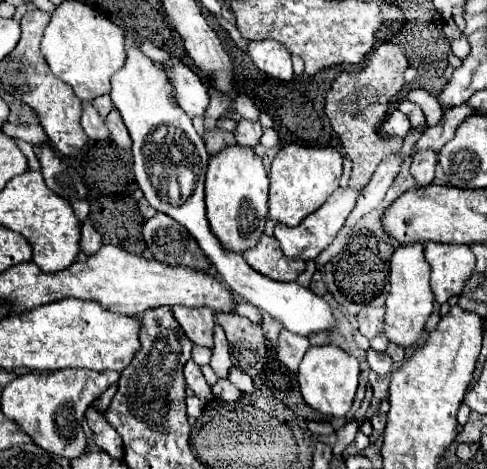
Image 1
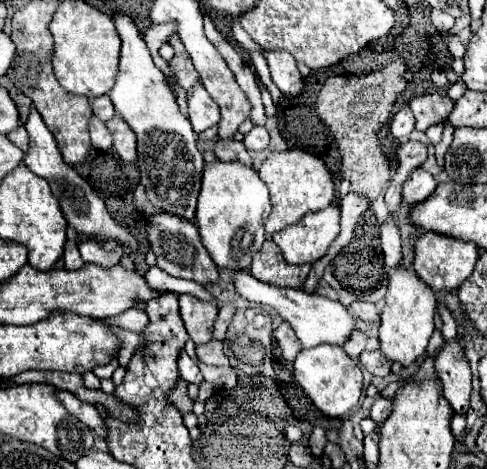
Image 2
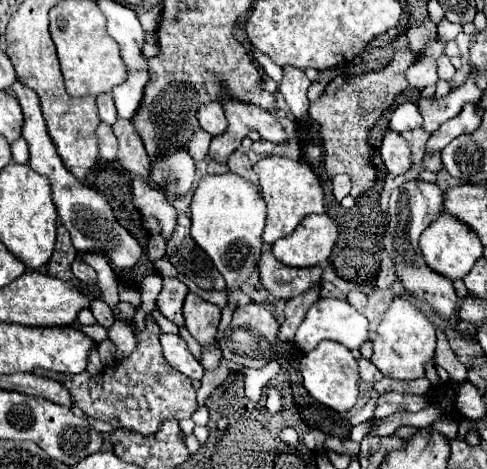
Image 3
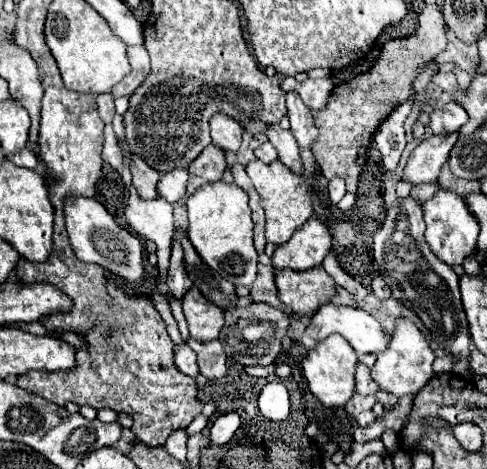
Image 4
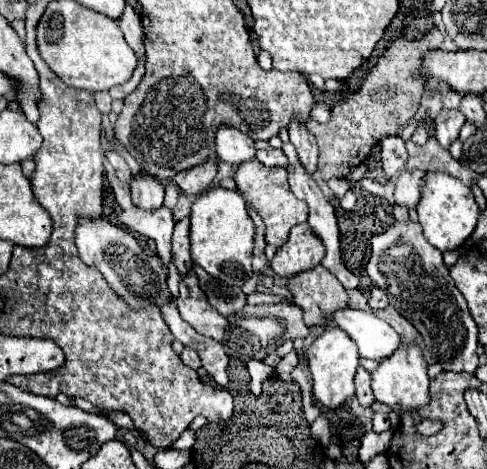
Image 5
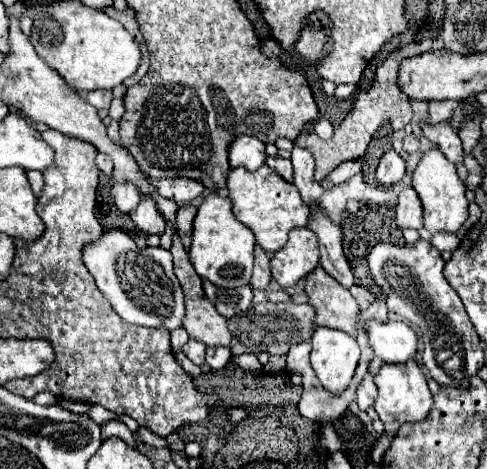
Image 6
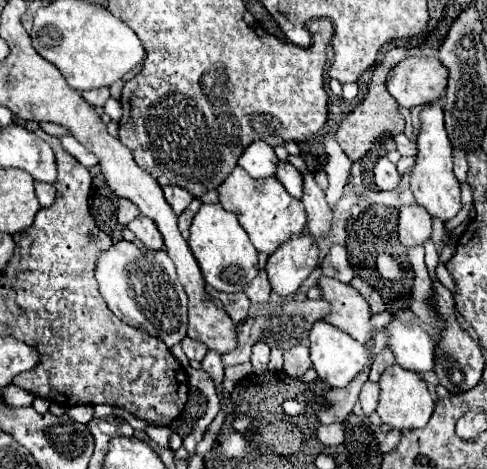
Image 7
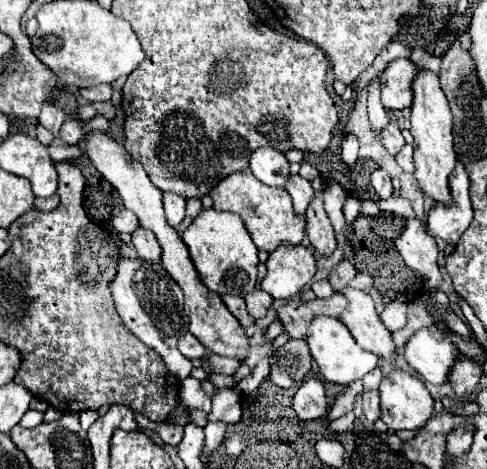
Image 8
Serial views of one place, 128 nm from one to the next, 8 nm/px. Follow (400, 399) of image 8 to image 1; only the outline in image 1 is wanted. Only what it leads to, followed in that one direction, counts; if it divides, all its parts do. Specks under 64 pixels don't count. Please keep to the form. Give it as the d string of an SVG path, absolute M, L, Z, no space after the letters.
M408 244L394 250L390 258L390 294L386 298L386 320L384 334L392 344L402 348L412 348L422 340L424 324L432 314L434 294L428 284L430 268L424 260L422 244Z

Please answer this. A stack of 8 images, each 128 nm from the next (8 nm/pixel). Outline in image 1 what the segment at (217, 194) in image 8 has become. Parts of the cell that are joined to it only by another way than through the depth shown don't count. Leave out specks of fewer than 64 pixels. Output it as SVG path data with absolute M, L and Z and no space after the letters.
M300 144L284 146L270 166L270 210L268 218L276 224L296 226L308 214L318 210L340 186L342 154L334 148L306 148Z

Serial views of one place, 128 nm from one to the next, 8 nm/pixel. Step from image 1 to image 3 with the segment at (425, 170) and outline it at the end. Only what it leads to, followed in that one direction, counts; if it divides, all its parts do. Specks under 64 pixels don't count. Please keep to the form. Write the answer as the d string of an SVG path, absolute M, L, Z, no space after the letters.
M410 180L410 182L402 184L400 188L396 188L390 196L390 208L388 208L390 224L382 238L382 248L390 254L394 268L396 268L396 278L402 282L402 286L412 296L416 296L420 302L424 302L426 306L436 310L436 314L440 318L450 320L456 314L456 300L458 300L454 282L448 280L446 276L440 276L424 262L424 256L422 256L422 250L418 244L420 234L428 228L428 224L436 218L436 214L440 214L442 204L444 204L444 196L436 184Z

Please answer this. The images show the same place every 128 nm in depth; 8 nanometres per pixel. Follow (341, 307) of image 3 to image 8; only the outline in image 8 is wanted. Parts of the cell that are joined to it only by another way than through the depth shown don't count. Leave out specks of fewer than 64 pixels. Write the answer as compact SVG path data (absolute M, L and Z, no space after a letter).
M428 326L412 334L404 356L426 382L446 384L454 362L460 358L460 350L440 328Z

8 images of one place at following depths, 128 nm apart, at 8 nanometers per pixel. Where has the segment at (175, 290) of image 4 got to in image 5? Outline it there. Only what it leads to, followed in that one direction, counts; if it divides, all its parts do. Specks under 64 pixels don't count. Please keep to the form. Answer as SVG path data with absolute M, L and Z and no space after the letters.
M190 218L178 220L174 226L174 236L172 236L172 252L174 252L174 264L178 266L180 276L184 276L184 272L192 266L188 232L190 232Z

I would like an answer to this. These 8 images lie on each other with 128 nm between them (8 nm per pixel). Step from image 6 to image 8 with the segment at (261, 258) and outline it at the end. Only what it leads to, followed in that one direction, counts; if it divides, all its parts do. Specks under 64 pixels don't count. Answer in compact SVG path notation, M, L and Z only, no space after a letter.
M254 290L244 300L246 300L246 306L248 306L248 314L254 320L264 318L268 314L268 310L272 308L272 296L268 296L264 290Z

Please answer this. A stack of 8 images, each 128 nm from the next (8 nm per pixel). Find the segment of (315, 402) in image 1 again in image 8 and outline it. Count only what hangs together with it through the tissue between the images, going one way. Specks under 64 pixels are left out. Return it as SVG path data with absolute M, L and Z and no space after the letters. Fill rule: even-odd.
M398 301L387 304L380 317L388 330L402 329L407 322L407 305ZM316 316L308 328L308 336L306 342L310 346L310 354L316 360L320 374L334 384L350 384L354 380L360 380L364 374L368 374L370 370L374 370L378 366L378 356L362 350L356 340L352 338L350 330L340 324L338 318L328 318L328 316Z

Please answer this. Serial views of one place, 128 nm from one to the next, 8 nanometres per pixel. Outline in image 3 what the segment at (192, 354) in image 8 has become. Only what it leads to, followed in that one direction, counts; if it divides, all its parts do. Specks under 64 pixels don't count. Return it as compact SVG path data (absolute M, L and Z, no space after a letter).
M162 334L160 342L162 342L162 348L164 348L166 360L176 370L180 370L182 374L186 374L190 380L202 380L204 368L200 368L198 360L190 354L186 342L178 334Z

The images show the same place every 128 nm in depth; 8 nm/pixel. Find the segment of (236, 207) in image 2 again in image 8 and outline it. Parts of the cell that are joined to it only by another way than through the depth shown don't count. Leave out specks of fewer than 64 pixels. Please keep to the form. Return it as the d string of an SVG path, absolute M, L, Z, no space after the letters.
M214 208L202 210L200 216L180 234L186 244L190 258L196 266L196 272L202 284L220 296L234 294L246 296L256 288L256 268L258 268L258 250L250 234L246 232L242 220L232 212L218 212Z

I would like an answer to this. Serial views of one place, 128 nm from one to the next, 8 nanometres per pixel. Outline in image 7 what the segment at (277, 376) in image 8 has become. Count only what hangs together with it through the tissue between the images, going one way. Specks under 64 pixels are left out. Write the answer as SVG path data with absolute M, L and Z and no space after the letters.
M302 344L286 350L283 360L282 371L290 377L292 374L293 378L296 378L295 375L302 376L311 367L309 348Z

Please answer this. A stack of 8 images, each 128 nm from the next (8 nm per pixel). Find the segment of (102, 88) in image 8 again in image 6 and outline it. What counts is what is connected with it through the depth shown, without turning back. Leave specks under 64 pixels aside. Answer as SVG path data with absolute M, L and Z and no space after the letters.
M92 90L92 92L86 92L86 100L94 108L108 108L110 100L112 100L112 90Z

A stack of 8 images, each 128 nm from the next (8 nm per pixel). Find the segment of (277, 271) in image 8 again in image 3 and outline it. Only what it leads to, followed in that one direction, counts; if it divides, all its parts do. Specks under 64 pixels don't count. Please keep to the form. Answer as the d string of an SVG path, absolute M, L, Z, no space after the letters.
M326 214L308 216L298 228L272 246L272 254L286 266L310 268L328 260L338 238L336 224Z

